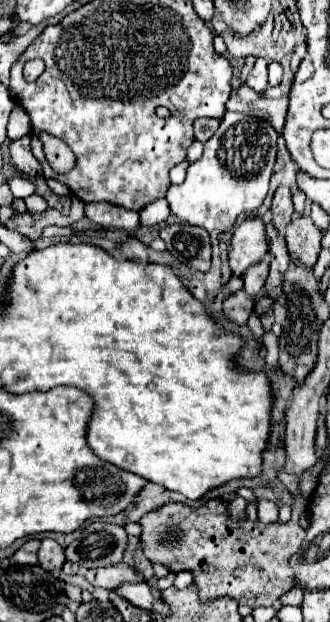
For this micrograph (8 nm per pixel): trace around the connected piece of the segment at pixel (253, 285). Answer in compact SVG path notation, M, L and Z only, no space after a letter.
M260 261L260 263L254 263L246 273L244 273L244 289L248 291L248 295L256 295L264 283L266 283L266 277L268 277L268 271L270 271L270 265L268 261Z

